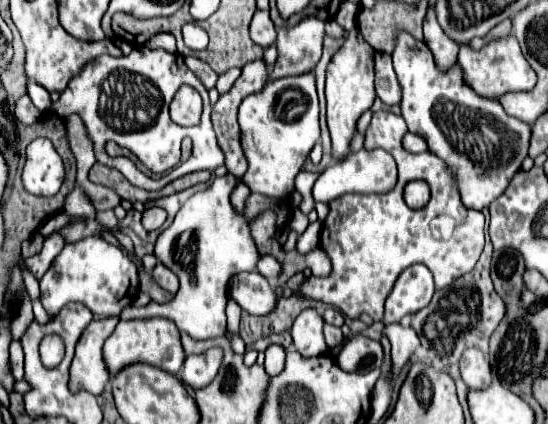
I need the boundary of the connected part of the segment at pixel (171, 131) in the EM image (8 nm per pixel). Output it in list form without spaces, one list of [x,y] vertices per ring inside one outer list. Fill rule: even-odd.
[[[134,46],[128,56],[98,56],[82,68],[76,80],[68,84],[68,88],[60,94],[60,100],[52,104],[52,112],[58,116],[80,116],[86,134],[94,144],[98,162],[104,154],[104,144],[108,140],[114,140],[118,146],[130,150],[154,174],[170,172],[178,164],[180,142],[184,136],[190,136],[194,142],[192,156],[184,164],[178,164],[178,174],[166,174],[166,184],[196,170],[212,172],[214,168],[224,166],[224,154],[216,144],[216,134],[210,122],[208,90],[194,76],[194,72],[190,72],[180,54],[162,52],[162,48],[150,50],[146,46]],[[182,84],[192,86],[203,100],[202,120],[198,126],[192,128],[182,128],[174,124],[168,114],[168,106]]]

